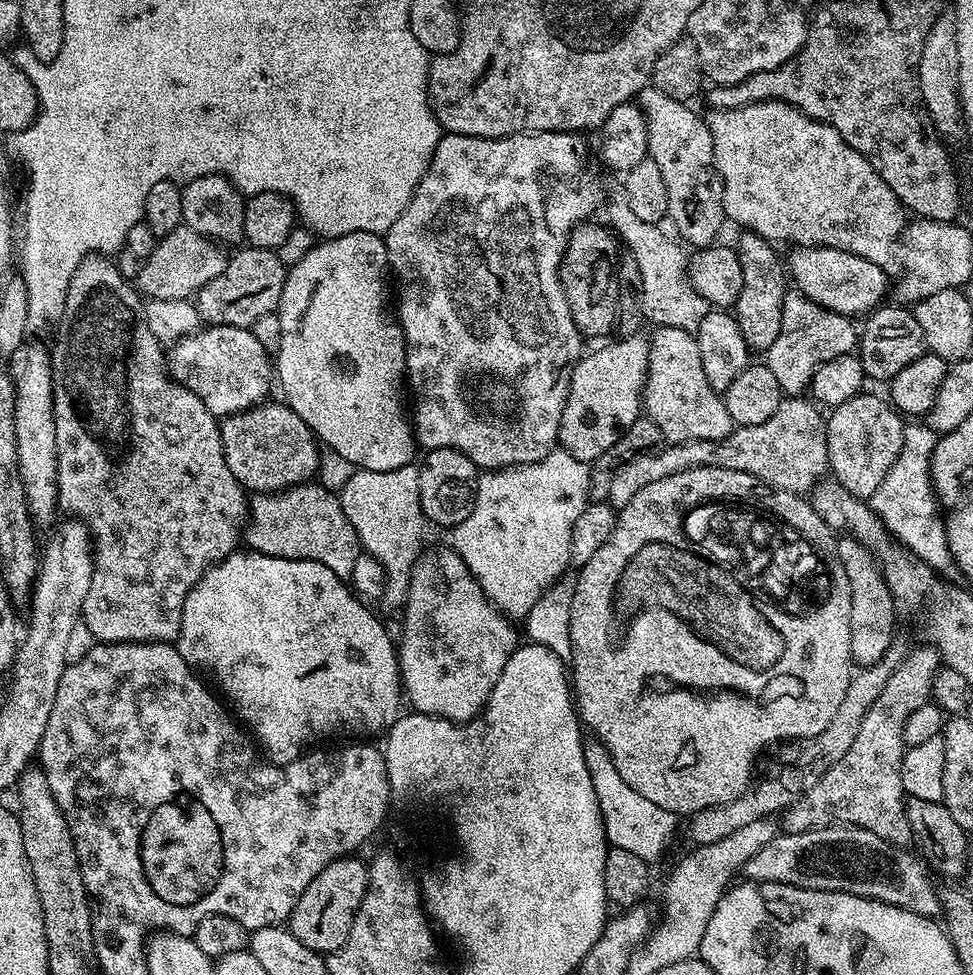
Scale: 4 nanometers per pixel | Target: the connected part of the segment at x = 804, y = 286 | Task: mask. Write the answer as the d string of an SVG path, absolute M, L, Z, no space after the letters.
M796 246L786 256L786 264L790 269L790 280L795 291L806 298L818 302L831 312L837 312L849 318L863 317L885 303L884 295L889 295L888 276L885 265L875 264L858 254L850 254L846 250L821 248L819 246Z

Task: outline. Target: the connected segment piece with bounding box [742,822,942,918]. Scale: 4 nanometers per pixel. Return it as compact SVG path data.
M839 822L828 825L827 828L819 828L818 830L806 830L805 832L784 832L778 834L770 842L766 842L766 846L760 848L758 854L754 854L754 858L750 858L750 862L746 862L743 866L742 872L749 881L758 884L793 884L799 888L809 888L810 890L830 890L831 892L845 892L846 894L854 894L855 896L861 896L862 898L870 898L871 900L877 900L883 904L893 904L898 906L902 910L910 910L914 914L919 916L931 916L933 918L939 917L942 912L942 896L936 888L932 885L932 880L929 869L926 867L923 859L915 851L909 850L904 846L897 846L886 842L882 838L878 838L878 834L874 834L870 830L865 828L855 828L849 824L841 824Z

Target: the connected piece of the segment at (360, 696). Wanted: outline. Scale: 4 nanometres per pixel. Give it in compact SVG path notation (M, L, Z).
M237 550L231 552L219 564L209 568L204 577L190 590L190 594L182 606L180 634L174 643L176 649L182 654L182 658L187 664L191 664L193 669L205 668L206 671L216 675L216 680L220 683L221 688L219 691L228 692L229 698L232 699L231 707L234 712L234 707L236 707L235 715L246 725L247 731L254 737L255 743L259 745L262 752L262 747L264 747L265 754L263 752L263 755L271 763L289 764L292 760L297 760L305 751L304 743L307 740L320 740L323 736L336 736L339 732L380 732L380 734L384 734L401 716L402 681L398 650L394 645L393 633L391 636L384 629L383 622L371 611L373 609L358 600L353 589L338 574L334 574L334 570L322 566L322 562L291 560L290 558L267 556L251 550Z

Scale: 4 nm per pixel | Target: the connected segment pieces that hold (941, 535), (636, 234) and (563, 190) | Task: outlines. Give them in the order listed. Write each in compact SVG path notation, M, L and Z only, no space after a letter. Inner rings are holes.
M905 423L902 450L898 452L894 466L890 466L890 474L882 478L882 486L874 490L870 503L888 535L901 548L907 548L917 560L943 570L952 564L952 555L946 538L946 520L936 492L932 489L932 455L937 439L937 433L927 423Z
M616 196L608 206L608 221L607 225L611 231L619 238L619 241L624 245L627 244L627 251L636 262L642 275L642 304L643 314L645 319L652 325L657 327L684 329L687 332L695 333L698 326L710 310L710 305L697 291L695 291L687 278L687 253L681 243L673 240L662 230L661 225L650 222L645 222L642 218L635 215L634 210L631 210L629 203L626 202L623 196Z
M453 132L441 135L438 146L432 155L432 165L428 167L428 172L416 188L416 192L412 195L412 200L406 206L406 210L402 210L398 222L394 222L394 226L390 226L390 230L383 237L383 242L388 248L389 257L394 258L395 279L396 276L400 279L400 316L398 315L398 323L400 329L404 331L404 343L408 350L406 376L411 381L410 392L416 395L416 413L413 411L410 419L414 425L416 443L421 449L429 450L431 448L450 447L461 451L462 454L470 458L470 462L476 464L478 469L495 470L497 468L515 468L517 464L537 464L542 458L546 458L546 454L550 454L553 448L557 447L560 439L560 419L562 418L564 403L568 397L568 387L572 381L572 371L574 366L580 361L580 357L585 351L584 343L586 343L579 326L576 325L574 318L570 314L568 299L560 281L560 263L564 257L564 251L568 248L568 239L573 227L579 226L589 218L595 217L592 215L595 214L596 207L600 204L600 184L588 173L588 168L584 165L583 158L580 157L584 152L584 144L580 140L583 139L575 132L518 132L515 136L503 136L502 138L463 136ZM482 175L484 175L484 184L476 184Z

